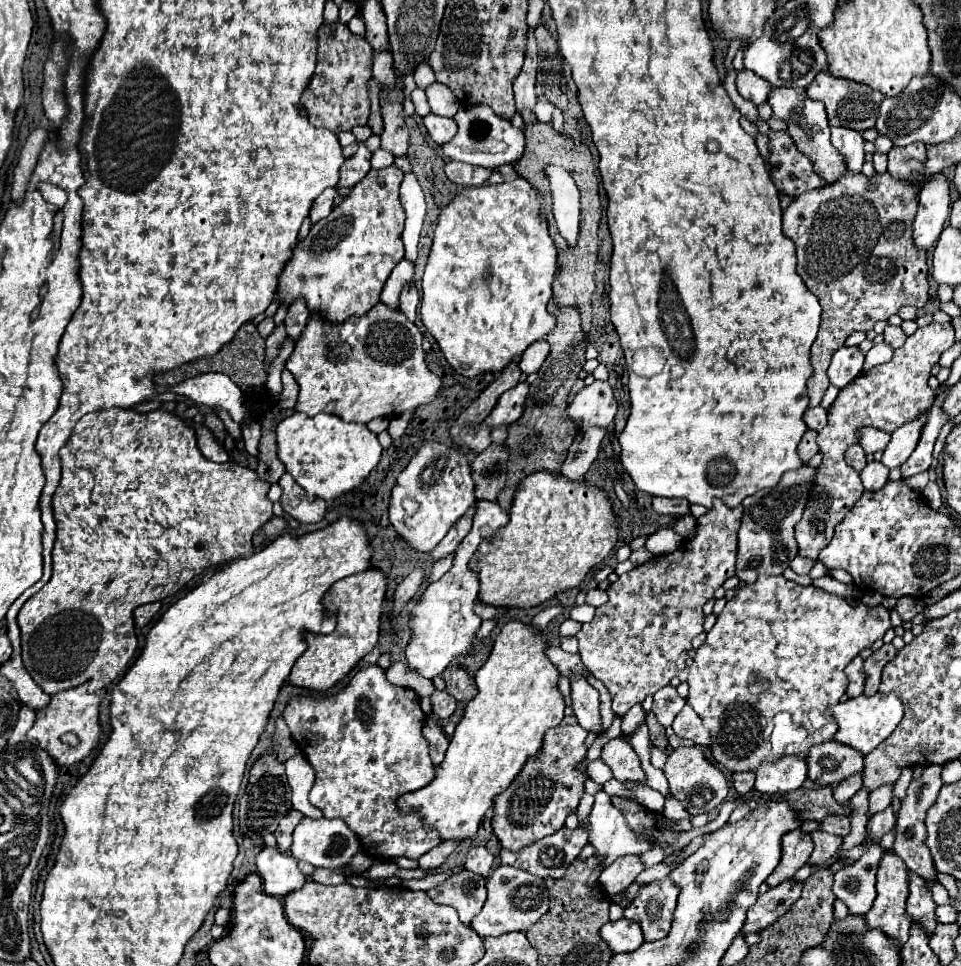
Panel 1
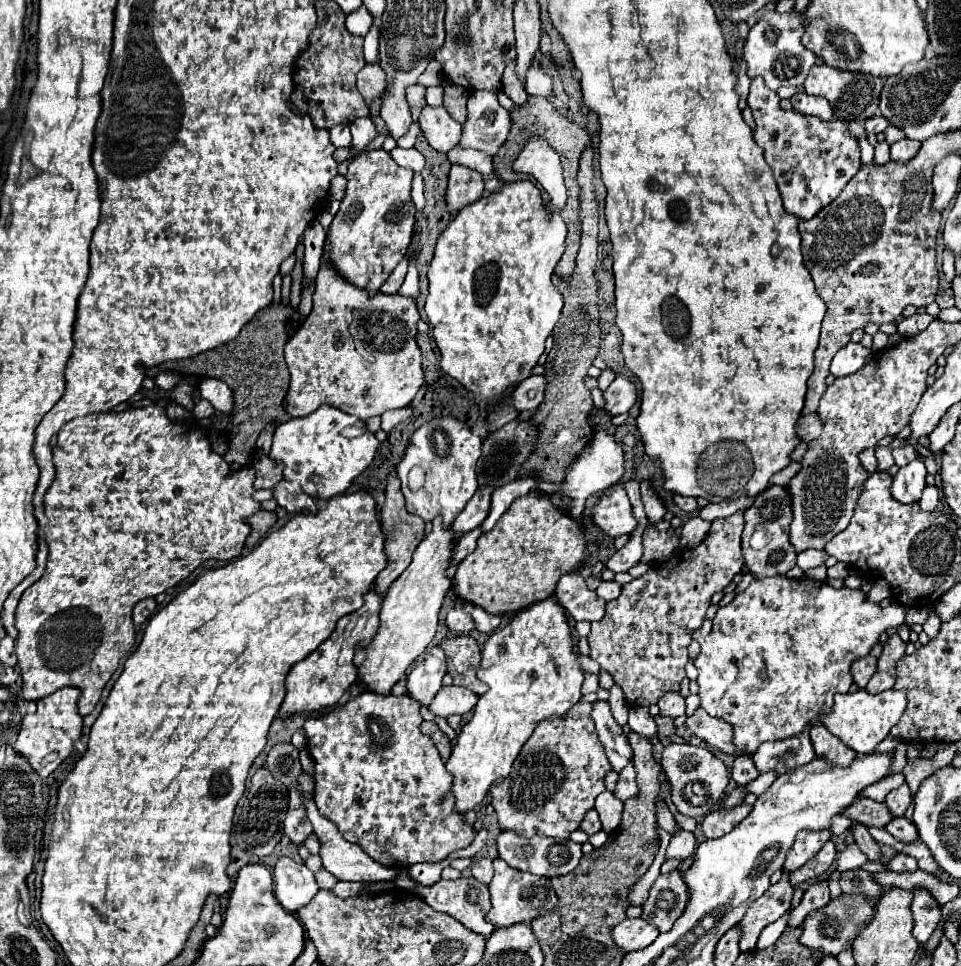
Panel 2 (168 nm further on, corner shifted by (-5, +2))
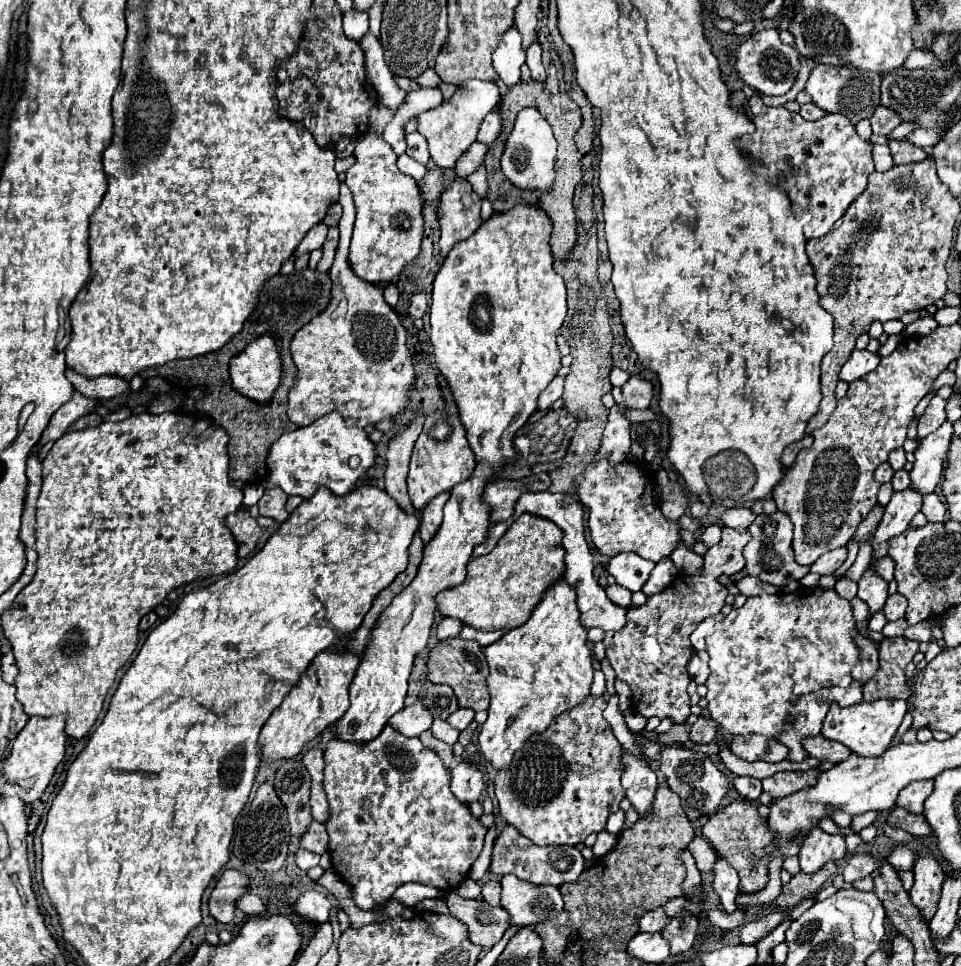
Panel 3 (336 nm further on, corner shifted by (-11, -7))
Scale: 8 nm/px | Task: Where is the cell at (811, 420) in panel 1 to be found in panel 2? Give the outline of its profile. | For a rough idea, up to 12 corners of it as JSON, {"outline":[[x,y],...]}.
{"outline":[[806,414],[798,420],[798,436],[812,442],[822,432],[822,418]]}

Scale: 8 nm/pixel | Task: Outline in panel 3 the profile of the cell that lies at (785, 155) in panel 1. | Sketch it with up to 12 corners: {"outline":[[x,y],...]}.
{"outline":[[748,101],[736,141],[772,171],[806,239],[864,193],[872,143],[840,113]]}

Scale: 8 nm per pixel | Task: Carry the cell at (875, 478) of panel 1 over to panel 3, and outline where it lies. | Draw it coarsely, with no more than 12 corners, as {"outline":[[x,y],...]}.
{"outline":[[902,447],[890,453],[888,463],[894,471],[906,465],[906,451]]}

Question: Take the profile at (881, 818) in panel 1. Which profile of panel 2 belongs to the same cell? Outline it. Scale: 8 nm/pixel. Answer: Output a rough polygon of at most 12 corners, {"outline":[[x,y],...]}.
{"outline":[[908,784],[886,796],[886,806],[894,818],[904,816],[910,806]]}

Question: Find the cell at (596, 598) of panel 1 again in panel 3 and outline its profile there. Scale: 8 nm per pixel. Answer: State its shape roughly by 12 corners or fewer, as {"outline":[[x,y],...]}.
{"outline":[[608,585],[606,593],[612,603],[630,607],[632,593],[620,585]]}

